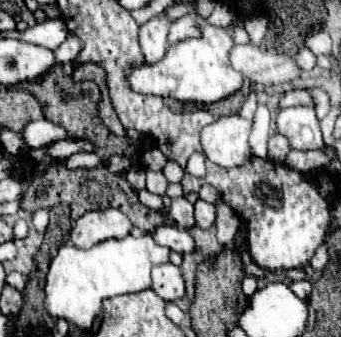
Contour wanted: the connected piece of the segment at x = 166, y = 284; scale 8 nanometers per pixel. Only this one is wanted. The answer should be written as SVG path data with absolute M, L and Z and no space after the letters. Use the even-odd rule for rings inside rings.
M173 263L155 265L151 271L151 279L153 279L153 291L165 301L177 301L185 295L183 275L179 267L175 267Z

